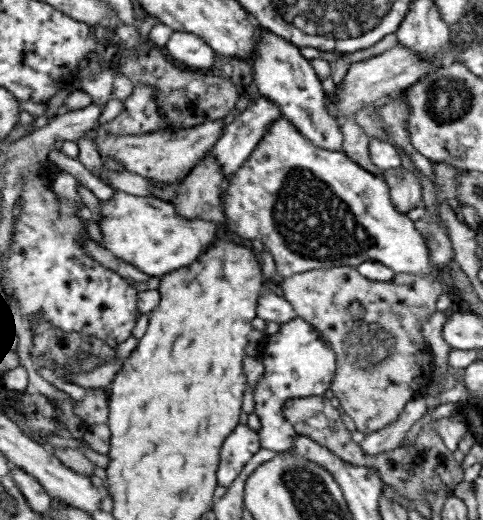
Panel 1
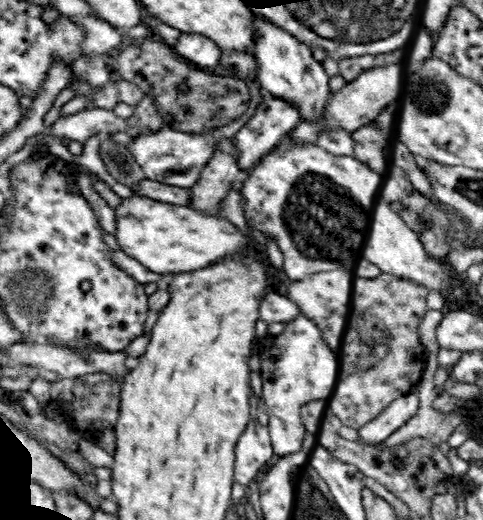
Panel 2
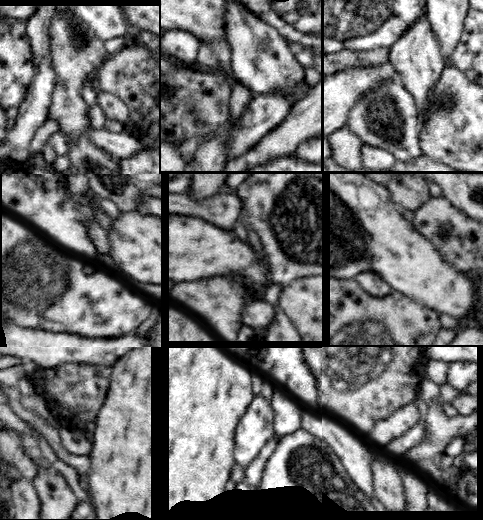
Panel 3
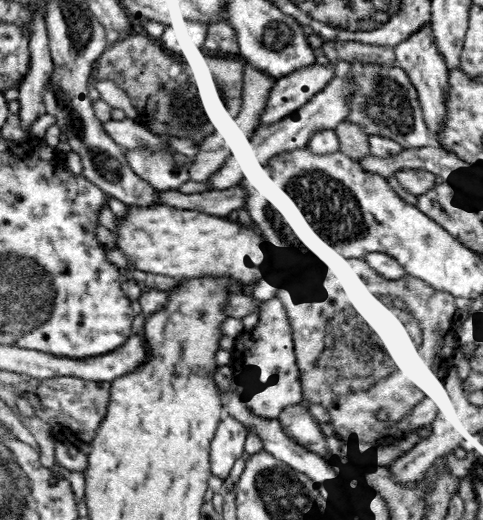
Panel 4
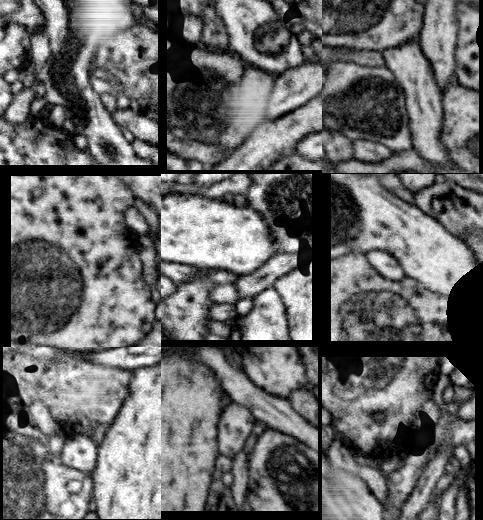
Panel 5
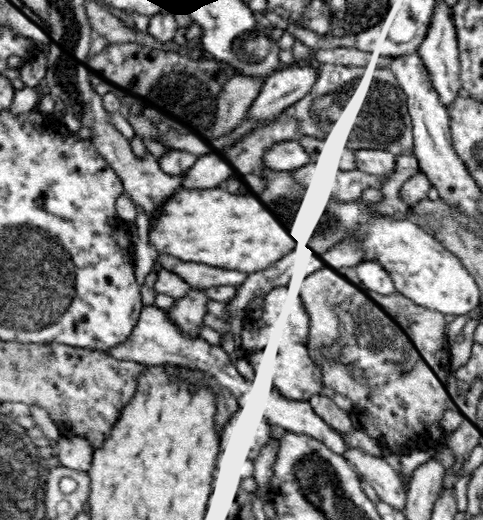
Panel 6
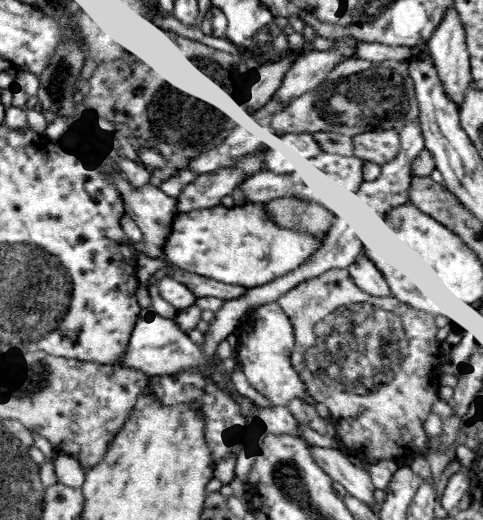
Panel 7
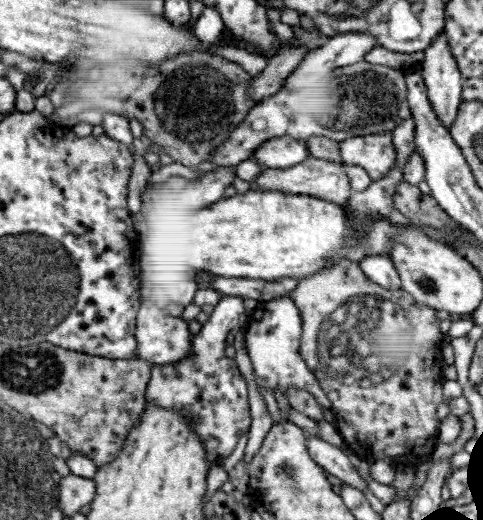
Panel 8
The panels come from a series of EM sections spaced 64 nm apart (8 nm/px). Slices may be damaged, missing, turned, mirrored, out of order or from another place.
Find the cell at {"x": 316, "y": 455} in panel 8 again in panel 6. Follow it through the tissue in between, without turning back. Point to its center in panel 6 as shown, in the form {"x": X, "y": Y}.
{"x": 386, "y": 481}

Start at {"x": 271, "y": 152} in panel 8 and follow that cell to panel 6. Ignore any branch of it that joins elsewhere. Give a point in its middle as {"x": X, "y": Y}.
{"x": 285, "y": 155}

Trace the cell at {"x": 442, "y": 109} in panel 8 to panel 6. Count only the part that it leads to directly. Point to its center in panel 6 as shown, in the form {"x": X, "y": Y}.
{"x": 439, "y": 50}

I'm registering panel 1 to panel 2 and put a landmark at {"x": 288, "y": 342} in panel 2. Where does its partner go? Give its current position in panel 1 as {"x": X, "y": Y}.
{"x": 278, "y": 339}

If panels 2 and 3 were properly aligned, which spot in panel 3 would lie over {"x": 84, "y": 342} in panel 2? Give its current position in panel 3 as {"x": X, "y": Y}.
{"x": 85, "y": 329}

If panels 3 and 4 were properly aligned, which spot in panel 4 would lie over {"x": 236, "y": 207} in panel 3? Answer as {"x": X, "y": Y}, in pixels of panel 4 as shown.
{"x": 230, "y": 201}

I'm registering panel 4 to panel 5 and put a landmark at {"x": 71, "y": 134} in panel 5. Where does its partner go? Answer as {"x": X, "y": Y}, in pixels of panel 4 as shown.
{"x": 66, "y": 149}

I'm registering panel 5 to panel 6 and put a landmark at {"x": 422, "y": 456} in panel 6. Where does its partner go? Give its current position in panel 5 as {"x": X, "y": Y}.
{"x": 395, "y": 466}

